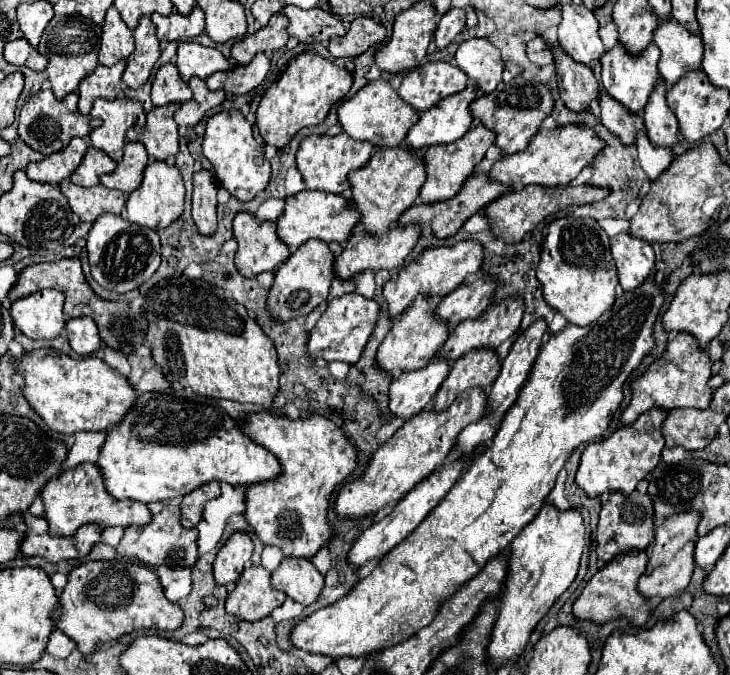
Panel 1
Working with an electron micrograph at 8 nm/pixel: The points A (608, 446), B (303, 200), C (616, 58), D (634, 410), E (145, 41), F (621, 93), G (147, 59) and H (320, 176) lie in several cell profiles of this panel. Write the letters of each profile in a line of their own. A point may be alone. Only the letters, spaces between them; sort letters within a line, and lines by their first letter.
A
B
C F
D
E G
H

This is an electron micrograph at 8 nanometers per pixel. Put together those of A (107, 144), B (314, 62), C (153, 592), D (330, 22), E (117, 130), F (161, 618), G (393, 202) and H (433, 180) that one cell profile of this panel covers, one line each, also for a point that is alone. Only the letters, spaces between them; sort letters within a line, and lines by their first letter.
A E
B
C F
D
G
H

